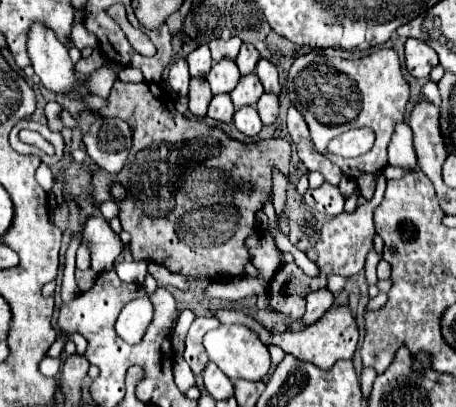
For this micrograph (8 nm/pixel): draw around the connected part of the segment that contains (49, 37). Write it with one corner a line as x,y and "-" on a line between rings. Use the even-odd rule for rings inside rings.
32,23
26,37
30,63
34,73
40,77
42,85
54,93
78,89
80,79
74,73
68,49
58,41
54,31
42,27
42,23

